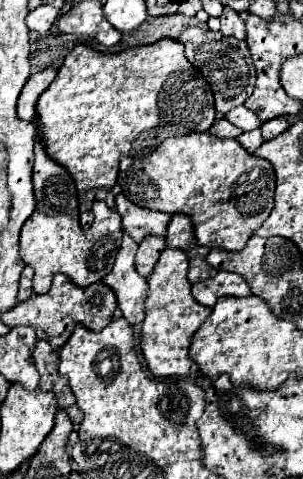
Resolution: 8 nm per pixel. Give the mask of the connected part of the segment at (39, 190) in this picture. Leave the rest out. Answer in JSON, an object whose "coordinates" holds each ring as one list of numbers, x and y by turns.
{"coordinates":[[37,139,35,145,35,167,33,167,33,185,37,209,21,229,21,259,25,265,35,269,33,291,47,293,55,273,65,273,75,285,89,287,103,279,103,275,111,273,115,263,115,255,119,251,119,243,123,237,121,231,121,215,115,209,105,207,105,219,97,219,91,229,83,231,79,225,79,209,77,209,77,191,71,175,55,163,43,143]]}

